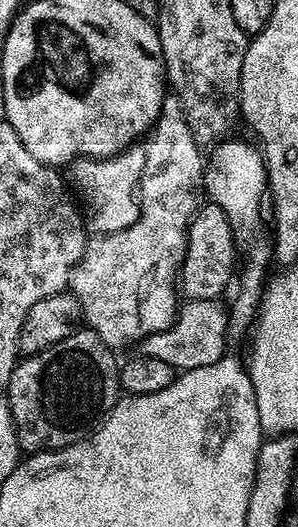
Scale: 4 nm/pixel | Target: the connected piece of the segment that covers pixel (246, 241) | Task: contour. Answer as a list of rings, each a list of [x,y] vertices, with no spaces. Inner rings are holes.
[[[232,140],[221,142],[211,152],[212,157],[210,155],[207,158],[204,188],[211,204],[226,211],[226,219],[230,219],[237,250],[242,254],[238,280],[234,285],[236,298],[228,309],[228,335],[229,338],[236,339],[249,336],[258,316],[260,303],[264,300],[266,292],[266,282],[269,280],[268,264],[273,264],[274,261],[274,241],[266,224],[266,198],[269,191],[268,168],[264,165],[264,156],[260,154],[255,144],[249,145],[246,141]]]

